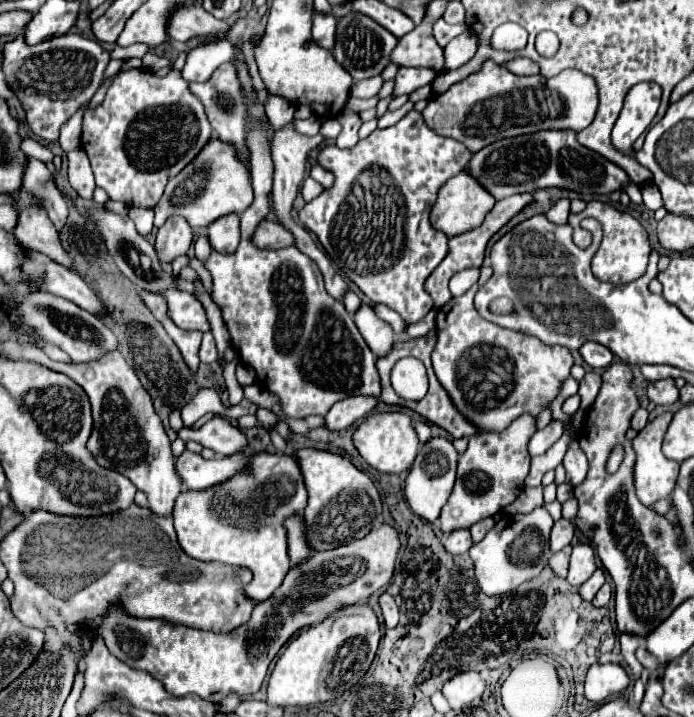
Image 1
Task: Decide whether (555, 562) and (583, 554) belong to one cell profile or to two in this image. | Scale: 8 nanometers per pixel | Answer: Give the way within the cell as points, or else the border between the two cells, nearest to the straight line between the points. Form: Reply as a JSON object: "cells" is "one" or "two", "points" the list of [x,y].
{"cells":"two","points":[[566,578],[568,574],[569,562],[571,552],[573,551],[573,547]]}

